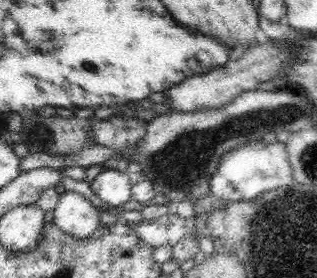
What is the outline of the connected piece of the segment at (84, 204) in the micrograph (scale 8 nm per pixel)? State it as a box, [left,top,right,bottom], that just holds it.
[51,191,100,239]

